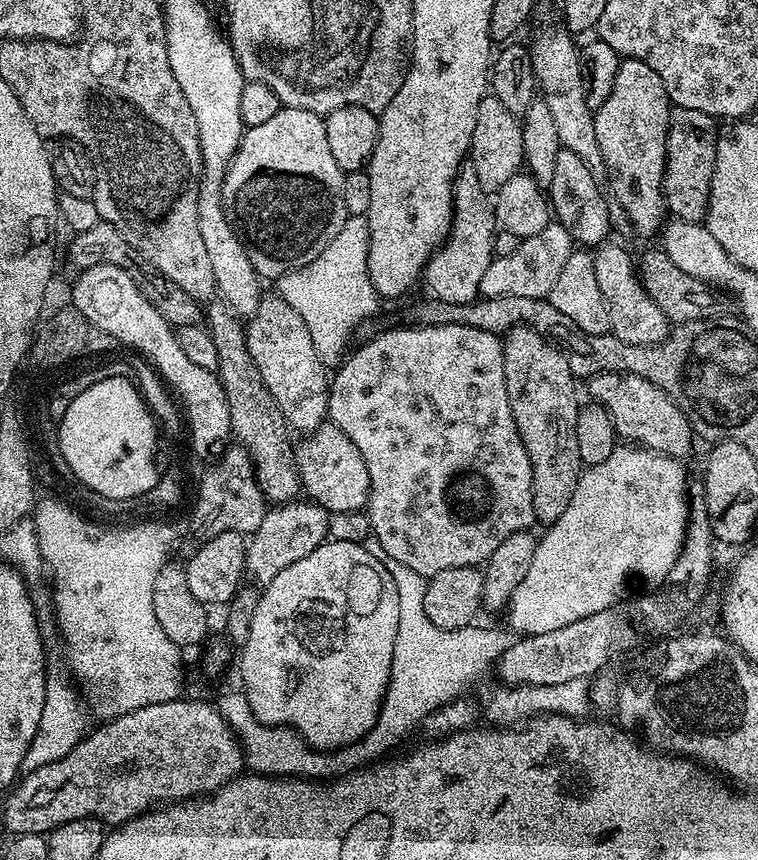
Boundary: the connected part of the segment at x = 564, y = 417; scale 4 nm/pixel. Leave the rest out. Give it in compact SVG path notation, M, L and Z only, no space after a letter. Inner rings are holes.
M519 324L503 333L502 343L506 398L532 467L534 514L541 525L547 526L562 518L580 481L582 463L576 426L582 404L576 401L578 380L572 375L564 353L530 324Z

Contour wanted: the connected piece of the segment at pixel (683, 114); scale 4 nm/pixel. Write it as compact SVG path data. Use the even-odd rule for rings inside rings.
M673 107L669 111L662 190L665 209L675 219L699 224L708 215L710 190L721 133L721 129L716 128L716 124L718 124L717 117L702 114L702 110Z

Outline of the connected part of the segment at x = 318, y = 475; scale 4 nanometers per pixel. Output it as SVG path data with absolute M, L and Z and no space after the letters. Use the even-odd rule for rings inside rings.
M331 422L321 424L315 432L307 433L301 440L304 441L295 445L301 489L309 492L307 495L329 514L363 509L370 494L370 474L362 454L358 454L358 446L354 446L342 429Z

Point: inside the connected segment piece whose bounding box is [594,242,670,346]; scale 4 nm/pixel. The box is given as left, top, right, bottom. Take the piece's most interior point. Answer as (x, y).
(634, 317)

